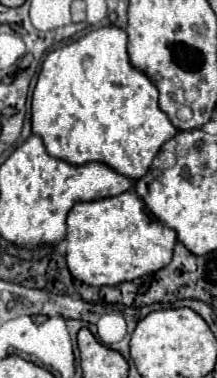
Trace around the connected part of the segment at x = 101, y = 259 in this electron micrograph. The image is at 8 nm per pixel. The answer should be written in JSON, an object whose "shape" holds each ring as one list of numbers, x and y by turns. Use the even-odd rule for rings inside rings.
{"shape":[[125,191,117,197,107,197,99,201,83,201,77,203,69,215,67,215,67,267,71,275,91,287,103,287,103,285,119,285,123,281,133,281,137,277,143,277,147,273,159,271,165,265,169,265,173,257,177,235,173,229,163,227,145,207,145,203,139,199,137,193]]}

